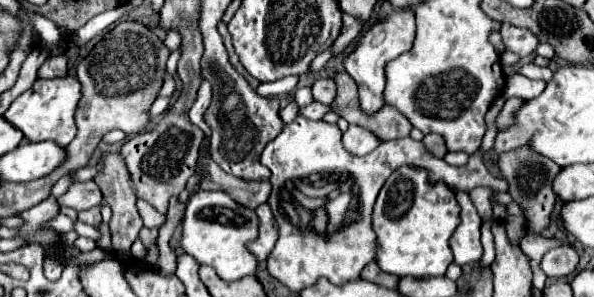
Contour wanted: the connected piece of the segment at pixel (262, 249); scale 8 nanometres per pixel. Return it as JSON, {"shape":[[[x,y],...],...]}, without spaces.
{"shape":[[[261,203],[257,207],[257,215],[261,217],[261,229],[259,229],[259,237],[257,241],[249,243],[249,249],[251,253],[255,253],[255,257],[259,261],[265,261],[267,255],[271,253],[271,249],[275,247],[275,241],[277,241],[277,221],[273,217],[273,211],[269,207],[269,203]]]}

